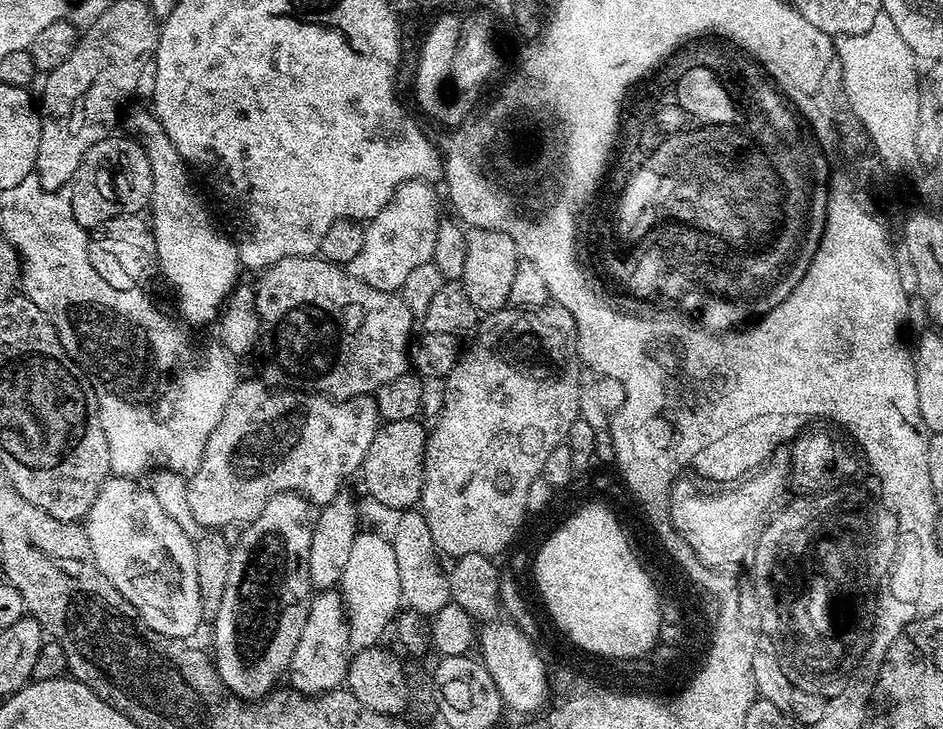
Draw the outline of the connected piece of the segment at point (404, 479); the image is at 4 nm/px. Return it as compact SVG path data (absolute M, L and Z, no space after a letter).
M419 419L406 422L384 422L376 429L374 442L366 450L362 469L364 484L368 492L384 508L397 510L415 509L424 493L424 463L428 445L427 427L420 425Z

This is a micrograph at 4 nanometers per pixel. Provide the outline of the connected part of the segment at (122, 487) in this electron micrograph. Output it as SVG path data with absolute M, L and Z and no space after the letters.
M113 475L111 478L105 479L100 489L100 494L86 517L86 531L90 538L90 546L94 550L94 558L98 562L98 568L102 570L102 574L106 574L106 578L116 587L118 594L122 594L122 598L126 598L126 602L130 602L130 606L134 606L138 610L138 614L144 619L146 626L150 626L150 630L158 630L158 634L166 634L170 638L188 640L199 630L200 619L205 619L206 616L204 607L202 606L202 598L198 594L196 546L193 537L190 538L184 533L183 526L174 517L168 516L163 502L150 489L143 488L140 483L141 481L139 479L129 478L127 476Z

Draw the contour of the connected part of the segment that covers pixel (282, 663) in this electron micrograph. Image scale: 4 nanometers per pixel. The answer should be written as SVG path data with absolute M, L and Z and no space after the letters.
M283 492L274 498L270 498L270 502L266 502L262 514L258 514L258 518L243 529L244 537L241 538L240 545L238 543L235 545L232 553L232 565L230 566L230 578L226 586L226 594L222 594L222 606L218 606L218 610L214 614L216 625L212 628L212 644L216 647L214 663L220 672L222 682L241 700L263 700L269 692L273 691L281 683L282 677L288 671L290 658L294 658L294 650L298 646L298 638L302 638L302 626L306 626L310 597L314 592L310 582L310 574L308 573L313 529L313 525L310 523L310 516L308 520L308 508L310 509L309 501L305 500L298 492Z

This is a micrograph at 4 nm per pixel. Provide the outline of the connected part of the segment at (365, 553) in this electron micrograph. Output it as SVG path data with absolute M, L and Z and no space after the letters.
M364 531L357 533L343 570L340 592L348 613L352 644L357 649L375 647L386 628L395 621L403 603L396 554L387 537Z

